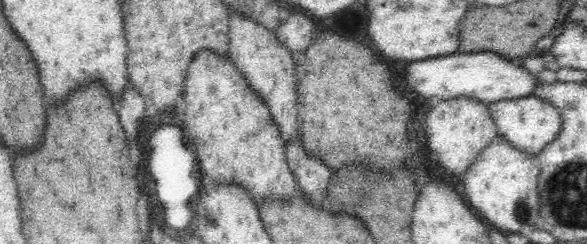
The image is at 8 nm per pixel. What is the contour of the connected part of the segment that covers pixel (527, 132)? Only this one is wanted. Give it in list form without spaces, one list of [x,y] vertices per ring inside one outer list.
[[[531,94],[522,98],[502,99],[487,104],[488,114],[496,125],[497,137],[506,141],[510,147],[520,153],[536,155],[560,134],[562,121],[560,111],[549,102],[540,100]]]

